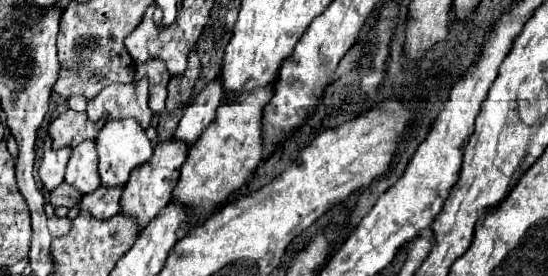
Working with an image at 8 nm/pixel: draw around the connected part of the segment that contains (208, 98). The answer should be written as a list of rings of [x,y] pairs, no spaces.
[[[216,79],[208,83],[204,91],[198,93],[194,101],[184,109],[174,139],[182,141],[186,147],[192,147],[202,135],[202,131],[214,121],[220,103],[222,103],[222,89],[218,89],[218,79]]]

